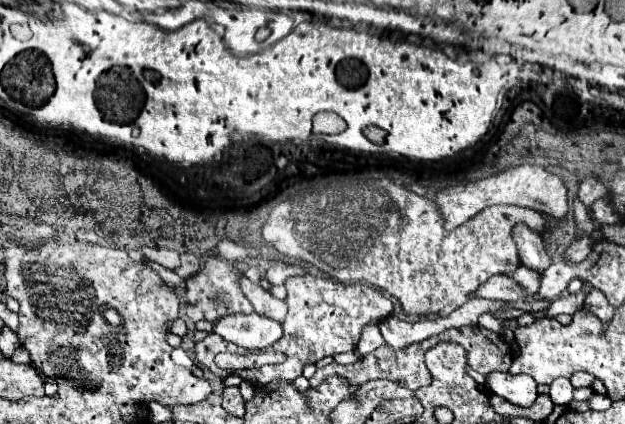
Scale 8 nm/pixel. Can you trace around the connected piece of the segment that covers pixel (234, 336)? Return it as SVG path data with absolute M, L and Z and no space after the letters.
M255 311L249 315L237 313L237 315L221 317L213 325L213 331L223 339L249 351L267 349L283 335L283 329L277 321L271 321L269 317L263 317Z

